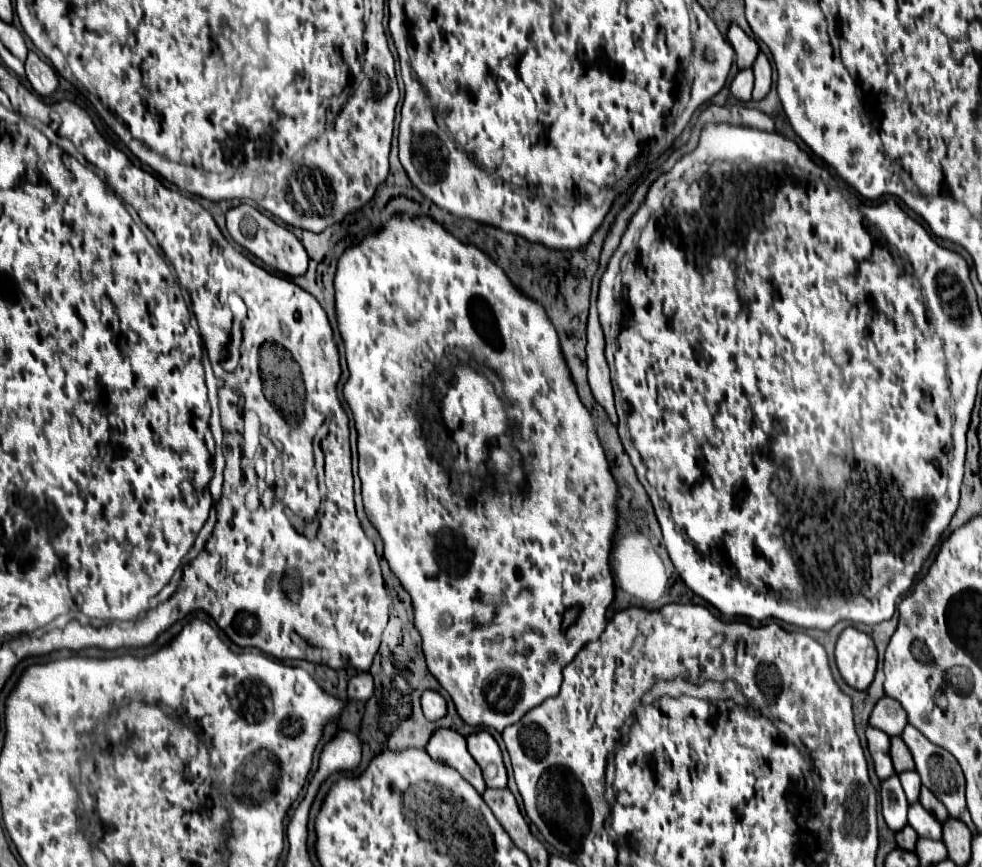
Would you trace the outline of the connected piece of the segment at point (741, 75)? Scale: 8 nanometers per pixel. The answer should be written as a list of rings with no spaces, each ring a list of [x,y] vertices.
[[[741,69],[735,79],[729,85],[729,91],[735,99],[739,101],[749,101],[751,99],[751,89],[753,89],[753,71],[751,69]]]

